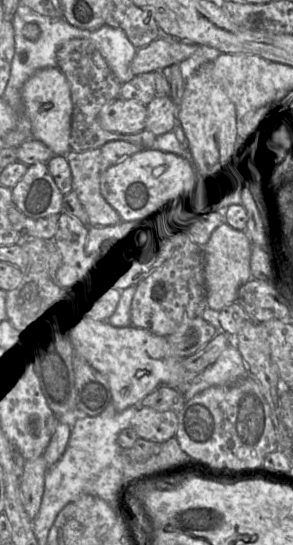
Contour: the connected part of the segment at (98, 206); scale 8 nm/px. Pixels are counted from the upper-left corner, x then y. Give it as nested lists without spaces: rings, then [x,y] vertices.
[[[109,141],[99,148],[77,152],[70,150],[66,159],[72,172],[72,191],[74,191],[84,206],[90,225],[113,225],[123,221],[118,212],[106,201],[100,189],[102,174],[112,165],[144,149],[139,145],[126,141]]]

